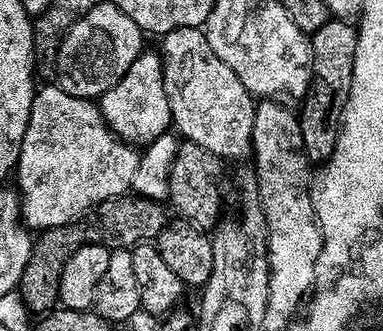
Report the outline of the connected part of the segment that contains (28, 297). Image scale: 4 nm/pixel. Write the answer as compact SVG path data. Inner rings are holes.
M134 195L111 197L108 201L96 205L86 219L42 230L34 238L29 263L25 263L25 271L21 271L21 279L19 280L17 292L21 300L24 301L25 307L35 315L42 315L56 308L59 300L61 271L65 269L69 255L73 251L77 251L77 247L102 243L112 251L117 249L130 250L140 243L154 242L169 222L168 210L166 208L163 210L163 208L164 206L160 202L150 201L144 197Z

